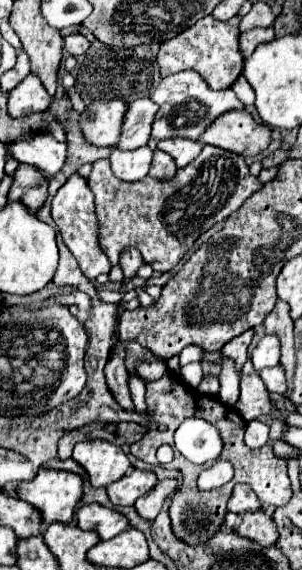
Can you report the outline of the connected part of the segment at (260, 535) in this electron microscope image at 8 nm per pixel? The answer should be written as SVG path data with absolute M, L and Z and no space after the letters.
M262 508L252 510L252 512L244 512L242 514L242 526L238 528L238 532L240 532L240 536L252 538L252 540L260 542L262 546L276 544L276 538L278 538L274 518L268 516Z

